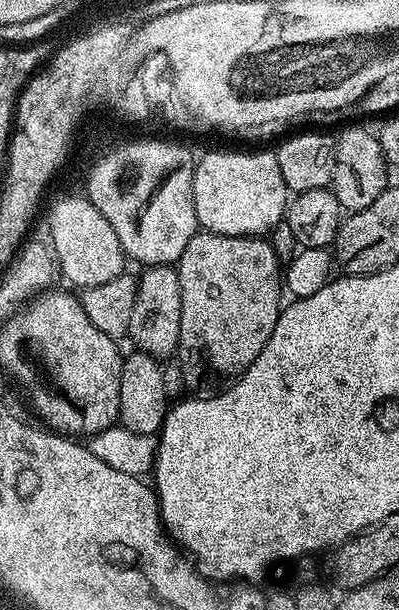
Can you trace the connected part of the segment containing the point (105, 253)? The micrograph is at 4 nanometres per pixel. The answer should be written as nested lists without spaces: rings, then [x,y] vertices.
[[[84,195],[65,196],[50,210],[49,232],[53,235],[51,247],[60,275],[78,284],[78,289],[111,282],[111,278],[126,271],[127,257],[119,238],[115,238],[115,230],[111,230],[111,222],[107,222],[107,218],[103,218],[103,214],[99,214],[96,206]]]

